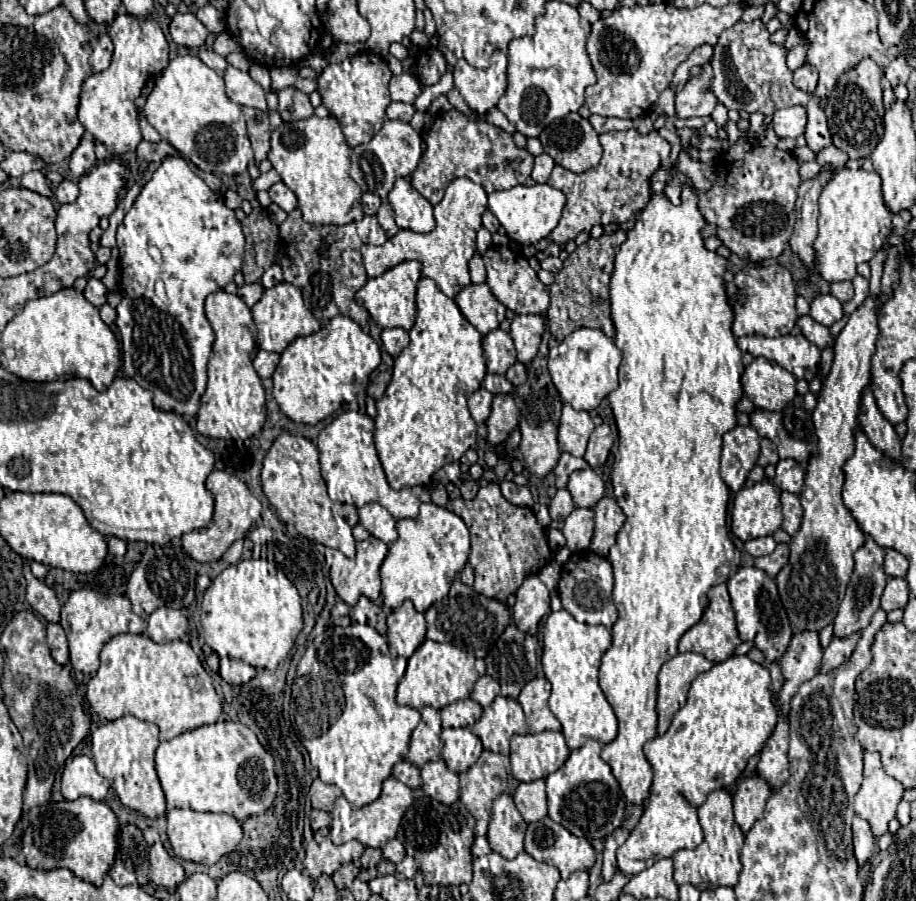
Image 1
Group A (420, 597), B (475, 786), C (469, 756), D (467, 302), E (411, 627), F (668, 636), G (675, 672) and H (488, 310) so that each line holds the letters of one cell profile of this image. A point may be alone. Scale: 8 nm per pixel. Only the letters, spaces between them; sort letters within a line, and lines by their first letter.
A
B
C
D H
E
F
G

